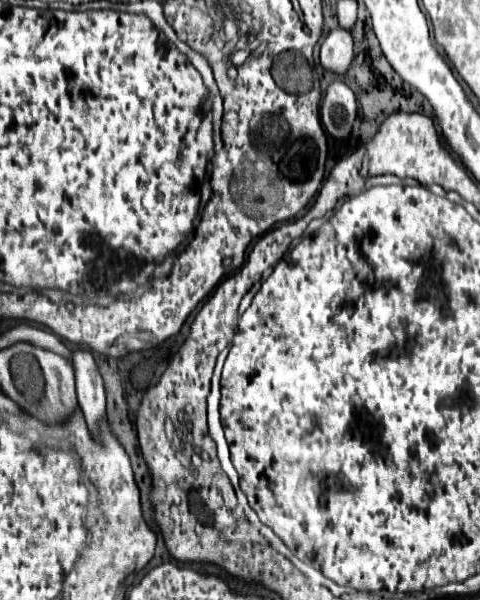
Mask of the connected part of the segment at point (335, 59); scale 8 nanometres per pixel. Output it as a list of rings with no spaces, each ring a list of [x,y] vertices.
[[[342,28],[332,30],[320,48],[322,66],[338,76],[346,76],[352,60],[354,60],[354,42],[350,32]]]

